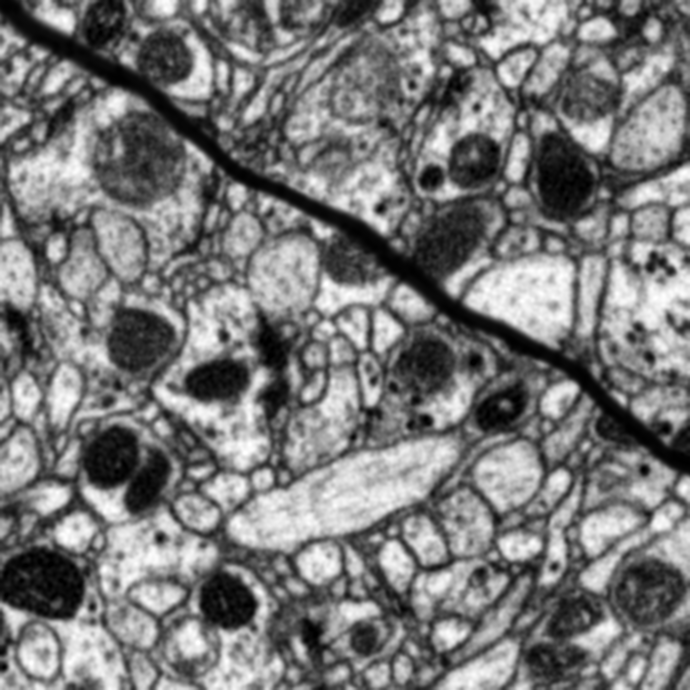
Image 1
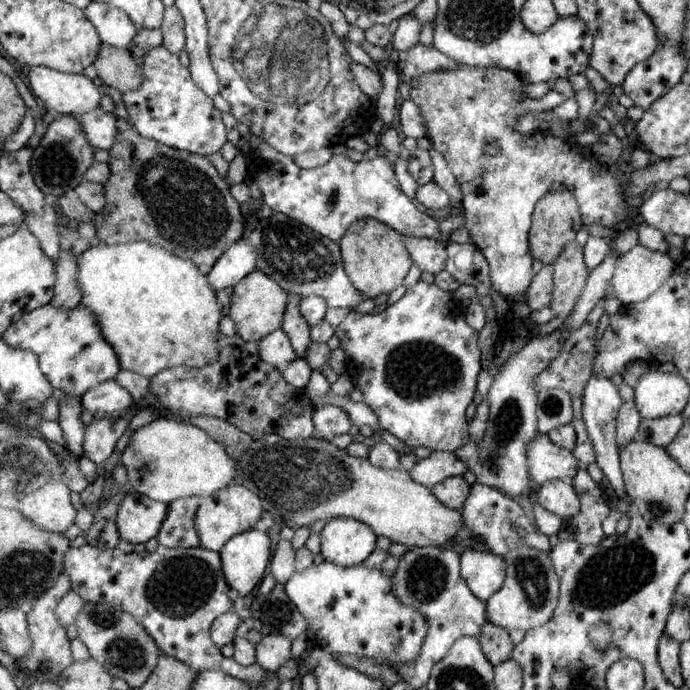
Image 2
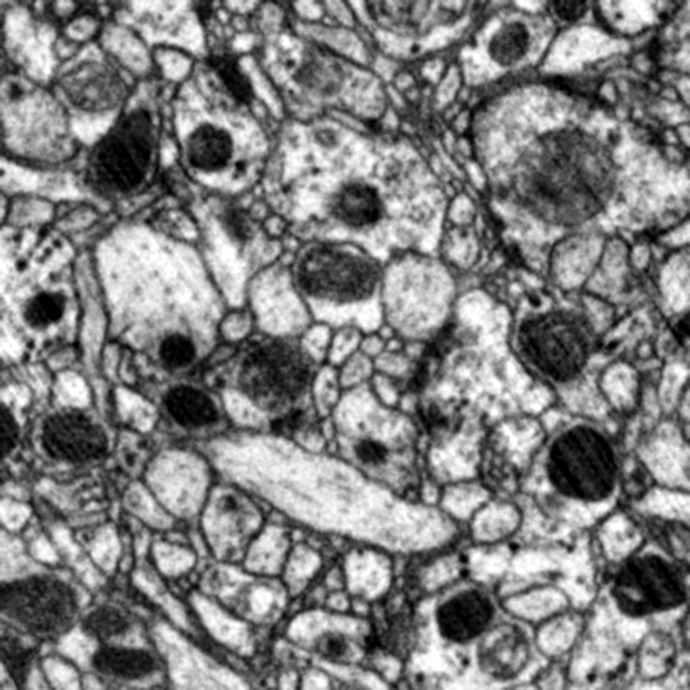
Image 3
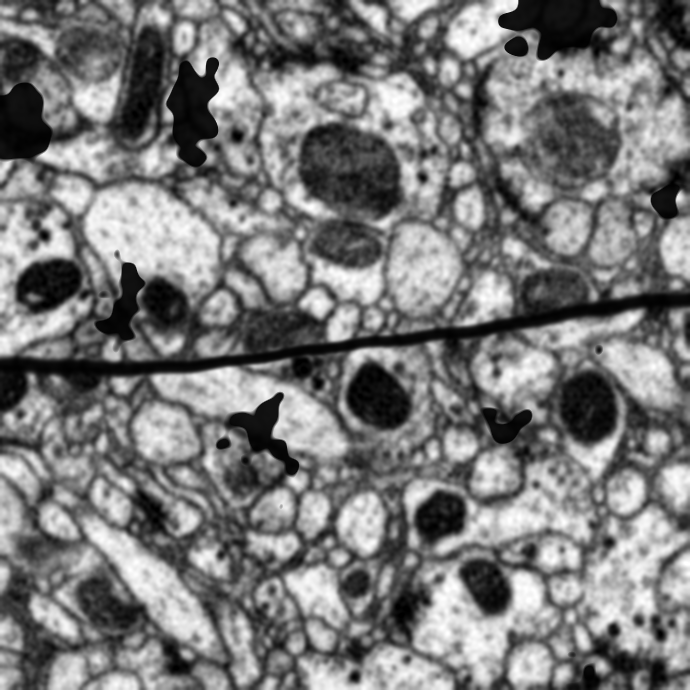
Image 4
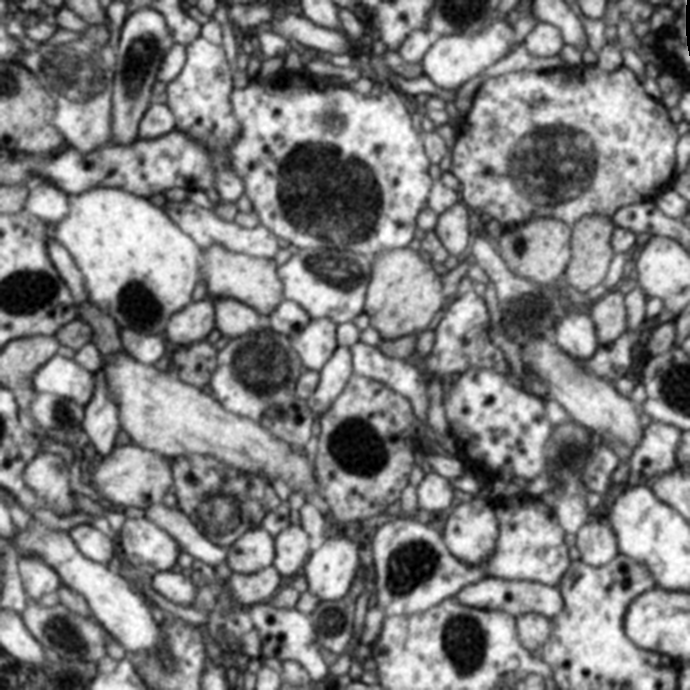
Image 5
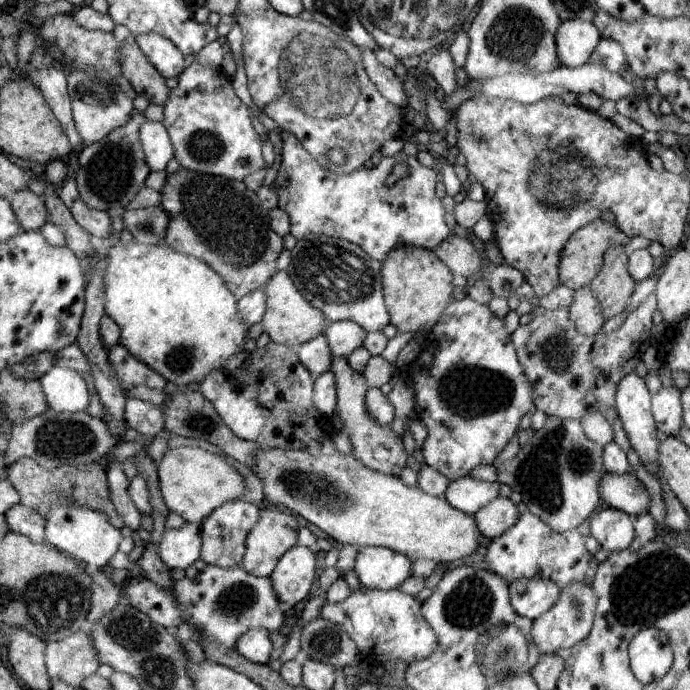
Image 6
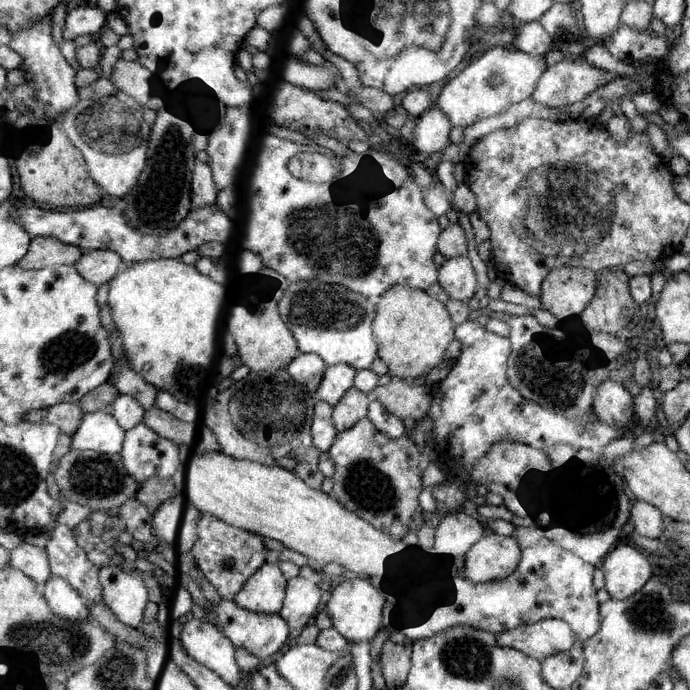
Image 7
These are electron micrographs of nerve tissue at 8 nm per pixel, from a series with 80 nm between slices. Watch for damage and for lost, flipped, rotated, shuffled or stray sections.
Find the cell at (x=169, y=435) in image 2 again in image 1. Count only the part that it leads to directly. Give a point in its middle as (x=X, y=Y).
(x=508, y=476)

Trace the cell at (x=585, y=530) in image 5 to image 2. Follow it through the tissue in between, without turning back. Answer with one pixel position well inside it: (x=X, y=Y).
(x=559, y=497)

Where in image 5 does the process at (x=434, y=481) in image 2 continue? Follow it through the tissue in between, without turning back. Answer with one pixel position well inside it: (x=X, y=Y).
(x=435, y=493)

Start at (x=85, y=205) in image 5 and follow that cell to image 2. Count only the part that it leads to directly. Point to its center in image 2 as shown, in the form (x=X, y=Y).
(x=159, y=312)

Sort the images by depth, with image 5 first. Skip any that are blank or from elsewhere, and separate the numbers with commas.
5, 4, 7, 3, 1, 6, 2

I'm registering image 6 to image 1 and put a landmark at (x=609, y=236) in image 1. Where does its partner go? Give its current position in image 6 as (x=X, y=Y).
(x=70, y=222)

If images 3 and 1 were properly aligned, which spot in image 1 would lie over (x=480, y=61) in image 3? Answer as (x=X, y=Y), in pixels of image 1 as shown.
(x=197, y=78)

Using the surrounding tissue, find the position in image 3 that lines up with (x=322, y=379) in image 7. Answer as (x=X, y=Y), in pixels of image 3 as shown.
(x=328, y=345)

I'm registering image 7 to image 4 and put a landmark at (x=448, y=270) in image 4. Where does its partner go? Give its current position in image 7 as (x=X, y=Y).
(x=439, y=335)

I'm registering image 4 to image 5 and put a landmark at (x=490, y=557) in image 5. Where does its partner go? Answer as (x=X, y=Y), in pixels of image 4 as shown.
(x=516, y=512)

